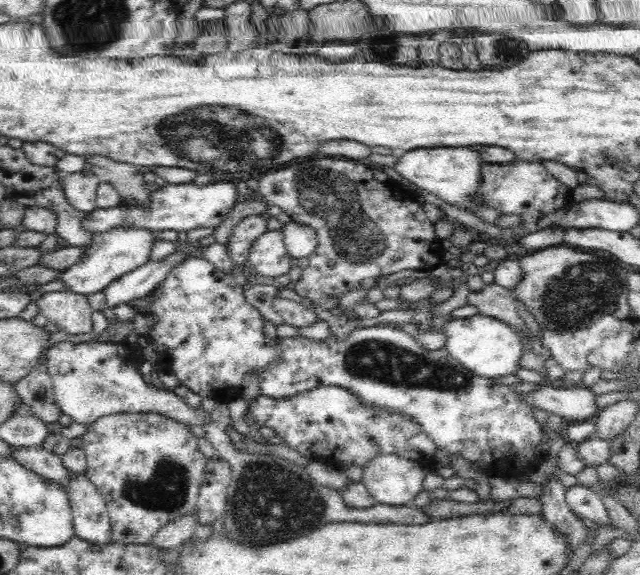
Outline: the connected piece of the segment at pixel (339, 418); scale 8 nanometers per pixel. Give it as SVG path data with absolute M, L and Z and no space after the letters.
M322 386L311 390L298 392L289 398L271 398L263 395L257 396L248 405L248 412L252 420L259 426L267 426L274 430L283 442L297 450L299 456L307 460L322 460L325 465L338 466L346 469L347 466L365 466L377 454L398 454L403 458L418 462L426 467L432 467L432 456L436 444L421 430L421 427L404 414L389 414L385 408L374 408L360 401L358 396L351 394L340 386Z

